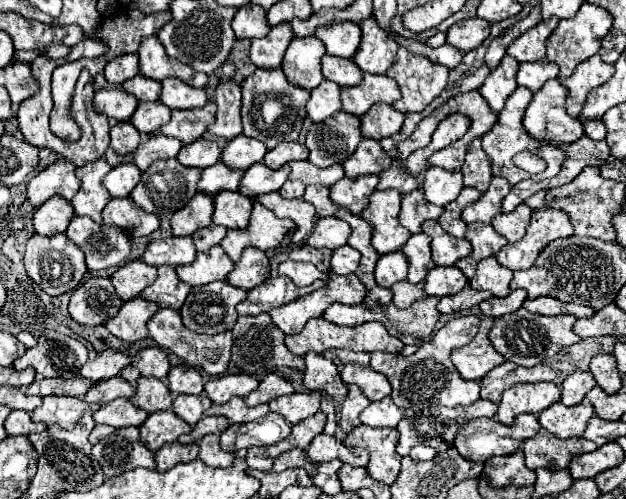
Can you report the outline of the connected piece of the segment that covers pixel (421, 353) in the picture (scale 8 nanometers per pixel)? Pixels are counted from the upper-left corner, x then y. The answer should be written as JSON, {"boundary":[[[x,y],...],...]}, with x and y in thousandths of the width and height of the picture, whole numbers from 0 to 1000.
{"boundary":[[[735,633],[728,641],[719,641],[709,657],[703,657],[690,681],[677,685],[665,709],[642,713],[642,709],[620,709],[620,705],[594,705],[591,709],[591,733],[601,745],[610,745],[623,770],[626,770],[626,802],[639,818],[655,818],[668,802],[684,802],[706,814],[748,814],[767,798],[767,770],[738,762],[725,729],[719,725],[719,705],[725,697],[735,697],[748,689],[760,665],[764,665],[767,637],[764,633]]]}

